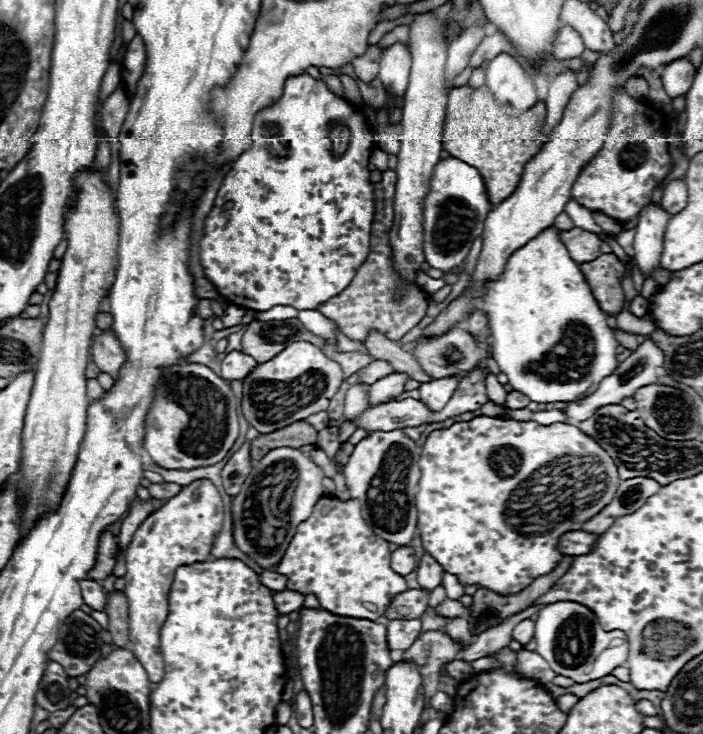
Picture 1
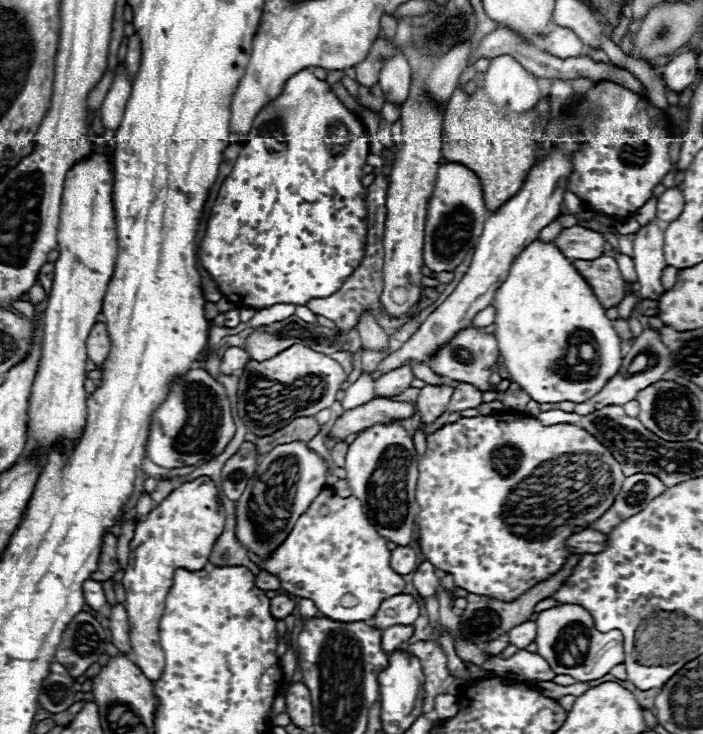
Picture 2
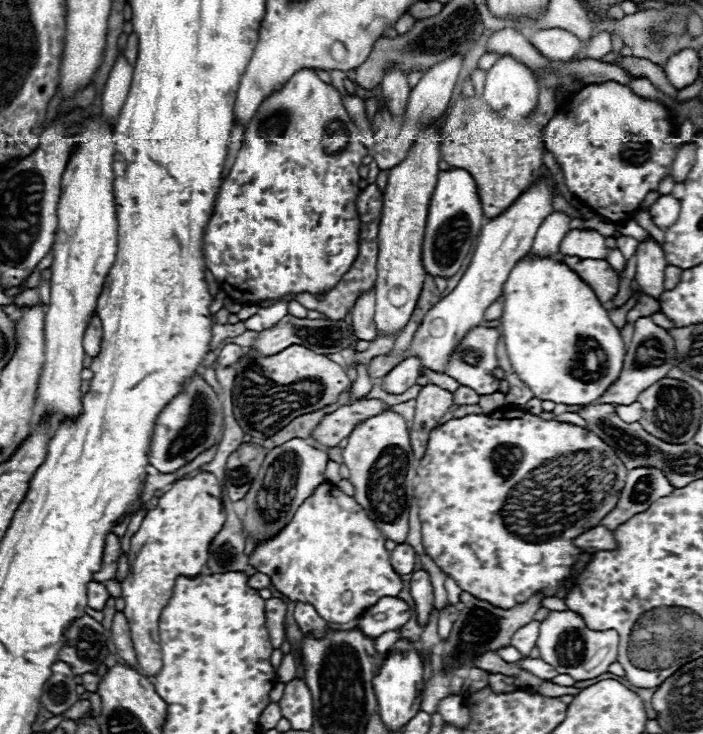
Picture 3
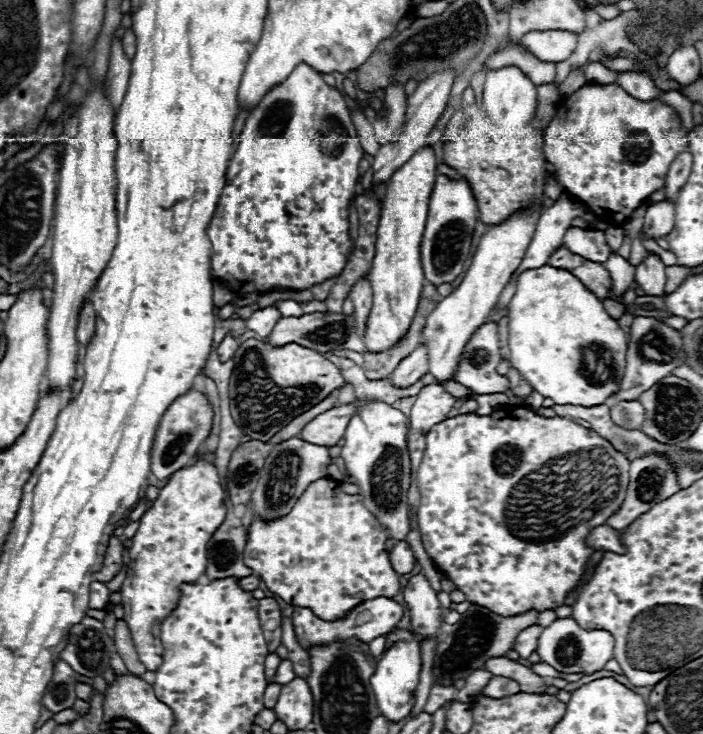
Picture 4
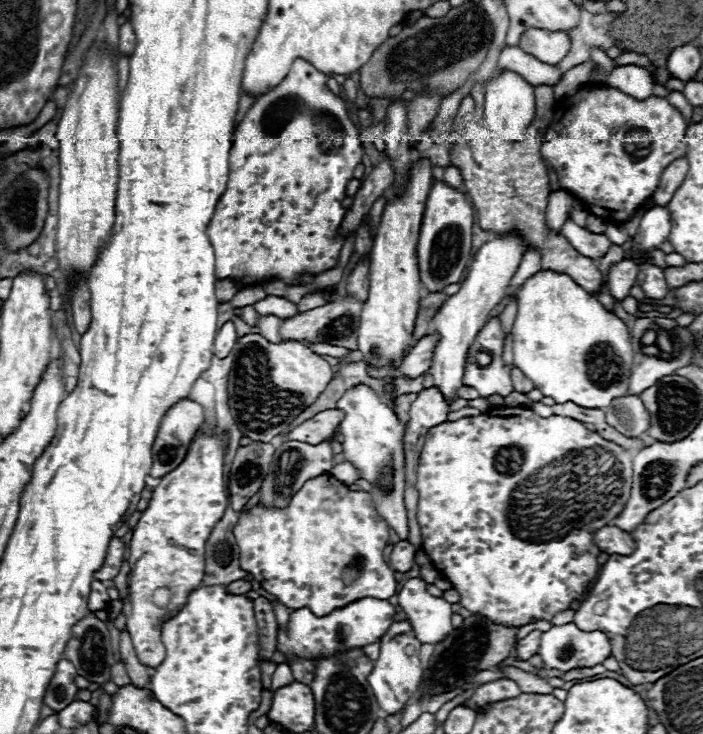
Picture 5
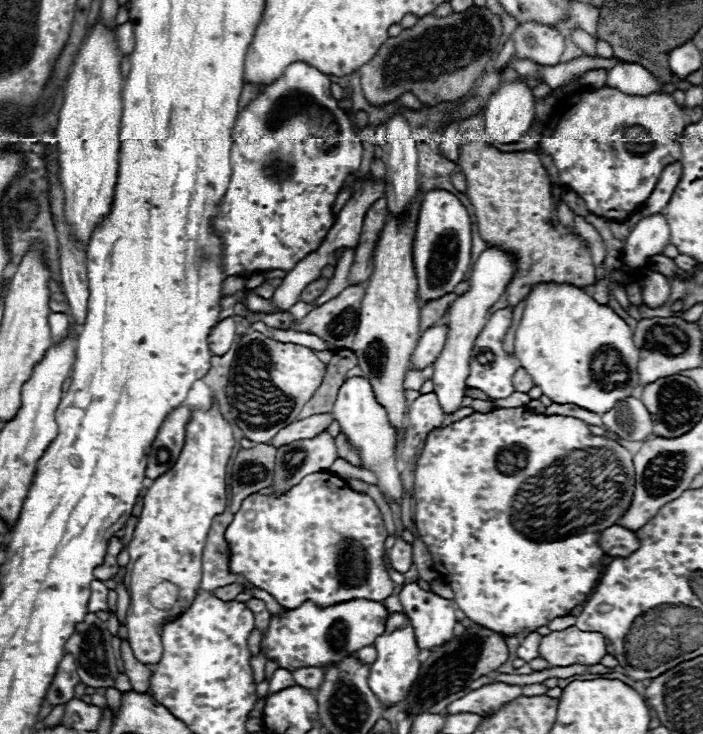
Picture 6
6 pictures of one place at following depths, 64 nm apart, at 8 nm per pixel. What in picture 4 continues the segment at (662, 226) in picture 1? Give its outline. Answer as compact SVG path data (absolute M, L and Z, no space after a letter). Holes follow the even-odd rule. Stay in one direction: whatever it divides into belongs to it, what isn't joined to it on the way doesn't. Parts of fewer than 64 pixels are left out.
M648 252L648 256L636 266L636 284L648 294L648 296L664 296L664 284L666 284L666 274L664 274L664 262L660 262L660 256L654 252Z

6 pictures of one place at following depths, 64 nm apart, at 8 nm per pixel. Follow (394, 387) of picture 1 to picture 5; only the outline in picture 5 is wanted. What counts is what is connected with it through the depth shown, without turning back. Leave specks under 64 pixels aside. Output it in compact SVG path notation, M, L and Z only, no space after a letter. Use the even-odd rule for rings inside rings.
M424 336L418 340L418 344L406 354L402 364L398 366L398 376L400 378L418 378L420 374L426 374L430 364L432 364L432 352L436 346L436 336Z

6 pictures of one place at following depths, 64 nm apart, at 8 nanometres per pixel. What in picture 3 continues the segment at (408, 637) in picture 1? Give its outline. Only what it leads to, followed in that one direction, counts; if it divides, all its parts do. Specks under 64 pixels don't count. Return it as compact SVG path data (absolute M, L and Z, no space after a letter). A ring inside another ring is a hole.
M398 630L384 632L382 636L378 636L378 638L376 638L376 650L378 650L380 654L386 654L386 652L394 646L394 642L398 642L400 638L402 638L402 634L400 634Z

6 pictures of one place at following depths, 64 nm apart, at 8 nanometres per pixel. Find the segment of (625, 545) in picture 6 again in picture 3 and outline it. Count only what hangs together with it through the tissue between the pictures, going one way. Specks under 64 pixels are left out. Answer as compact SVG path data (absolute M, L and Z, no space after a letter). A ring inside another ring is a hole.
M596 526L596 528L582 532L582 536L574 538L574 546L582 548L582 552L594 554L600 550L614 550L616 542L614 542L614 534L610 530L606 530L604 526Z

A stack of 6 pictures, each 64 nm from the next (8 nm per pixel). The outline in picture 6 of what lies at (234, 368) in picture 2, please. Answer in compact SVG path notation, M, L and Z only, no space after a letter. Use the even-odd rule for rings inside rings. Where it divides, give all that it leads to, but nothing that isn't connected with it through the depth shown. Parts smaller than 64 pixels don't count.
M226 318L226 320L218 322L208 336L212 354L216 354L216 356L226 354L230 350L232 342L234 342L234 336L236 336L236 332L234 332L234 320L232 318Z

